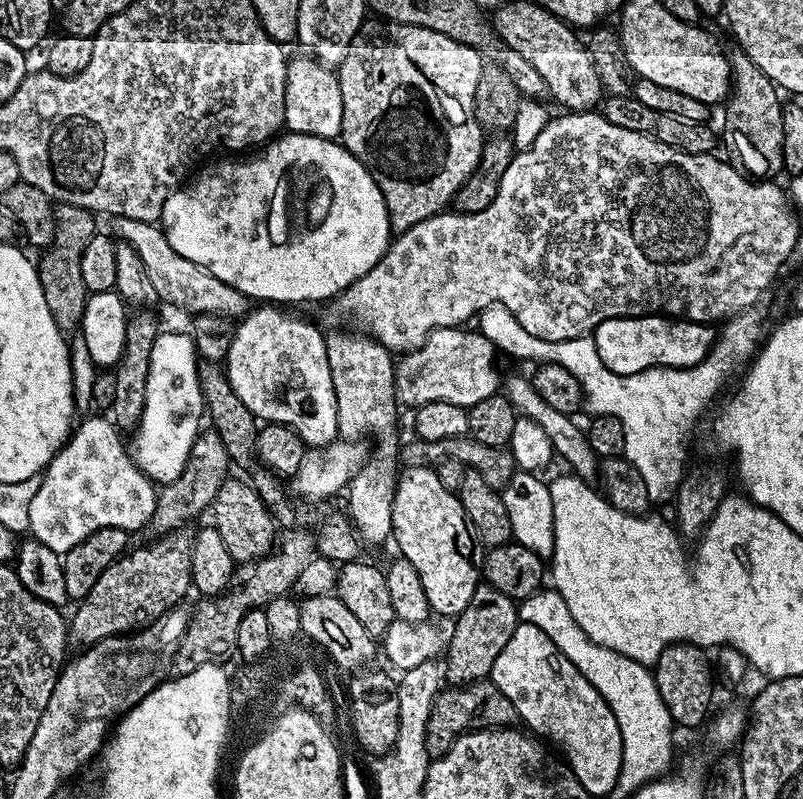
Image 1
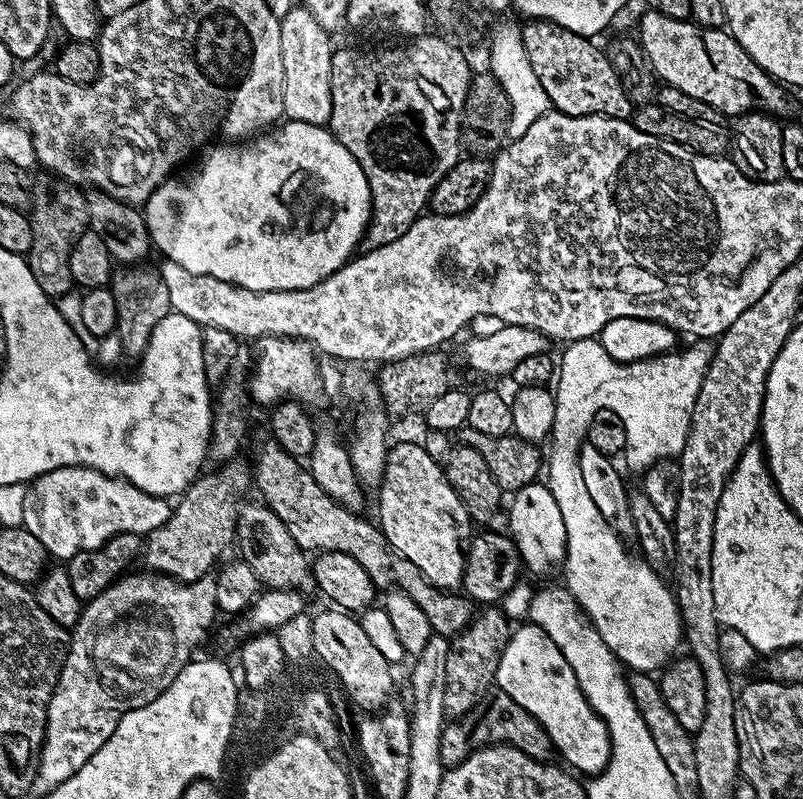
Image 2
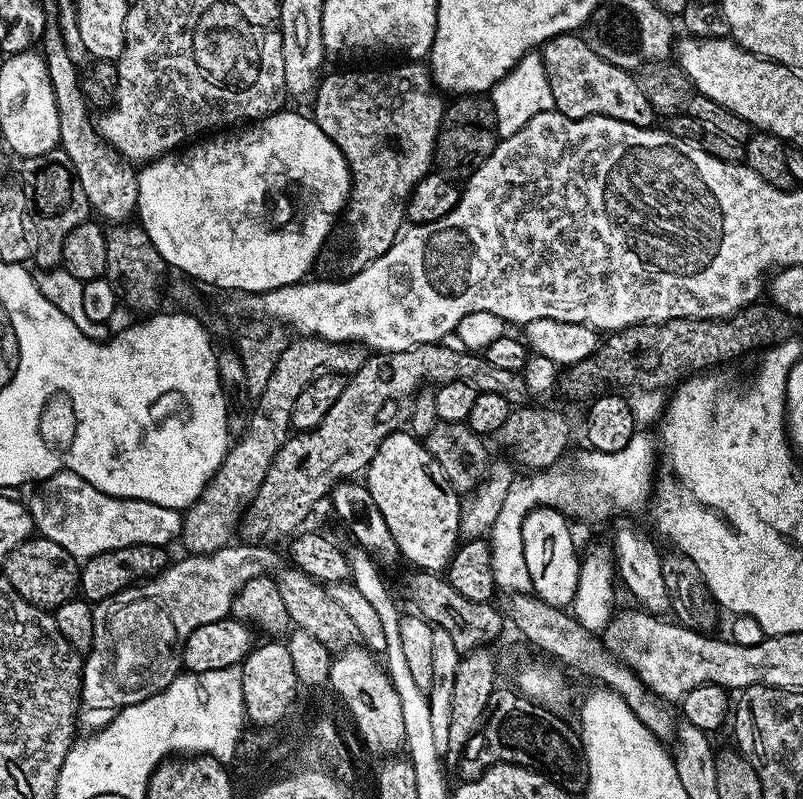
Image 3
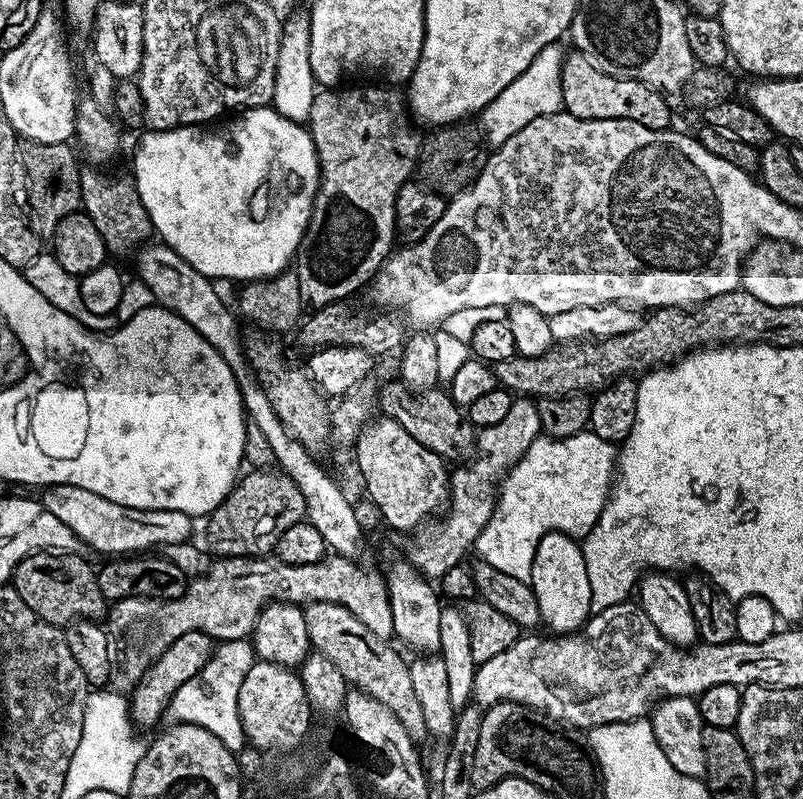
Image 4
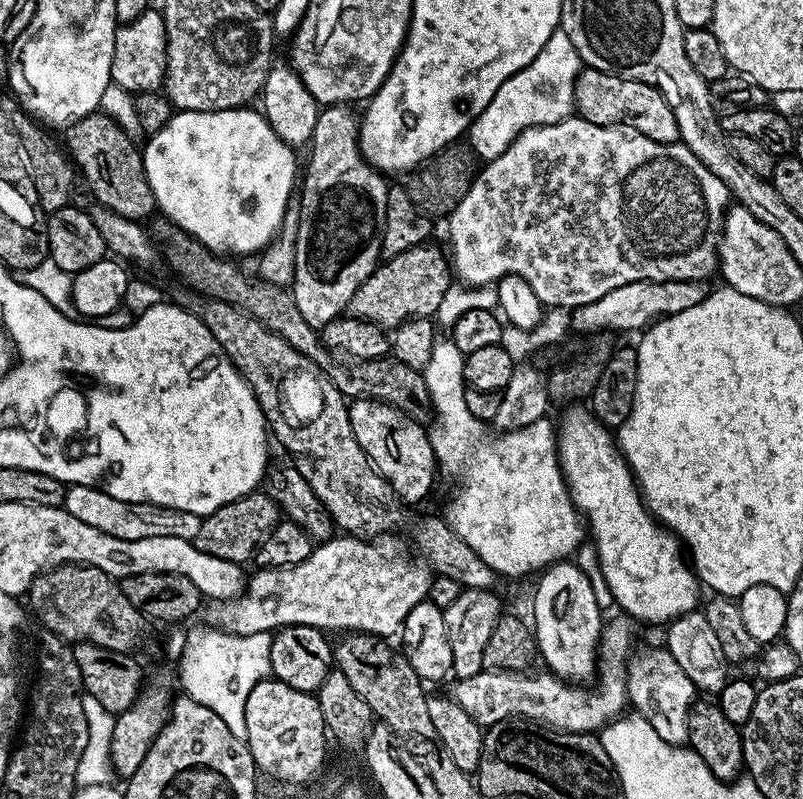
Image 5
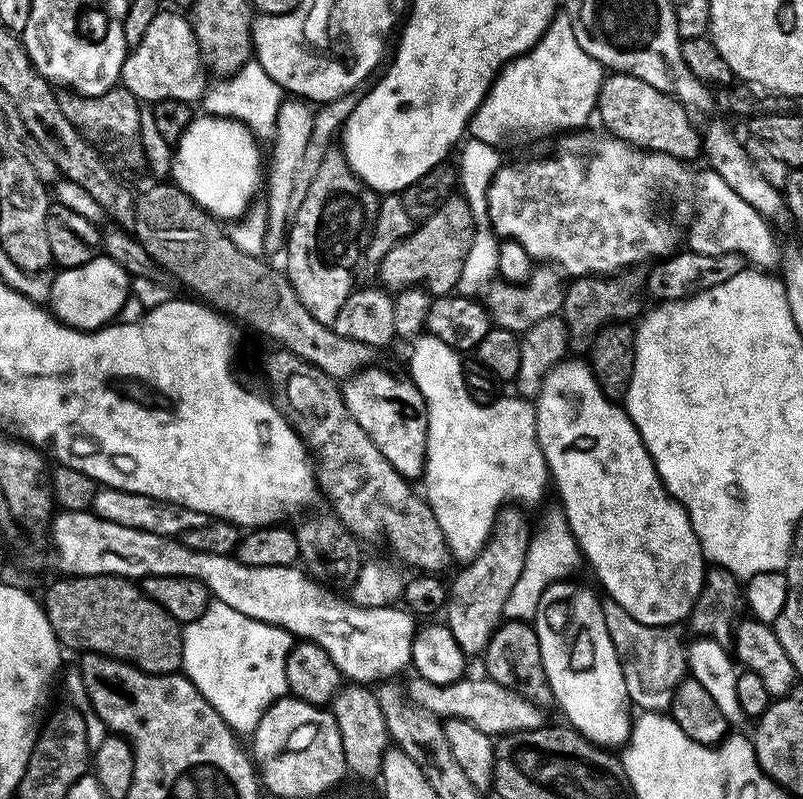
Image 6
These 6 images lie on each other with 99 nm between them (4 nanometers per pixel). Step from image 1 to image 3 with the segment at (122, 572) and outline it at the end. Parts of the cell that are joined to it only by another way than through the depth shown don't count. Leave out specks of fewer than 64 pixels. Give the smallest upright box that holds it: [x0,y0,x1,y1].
[178,336,369,556]

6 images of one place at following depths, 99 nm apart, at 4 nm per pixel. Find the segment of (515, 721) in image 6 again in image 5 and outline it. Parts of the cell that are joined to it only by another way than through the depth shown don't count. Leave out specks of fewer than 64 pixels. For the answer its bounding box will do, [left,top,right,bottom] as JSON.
[450,614,637,733]

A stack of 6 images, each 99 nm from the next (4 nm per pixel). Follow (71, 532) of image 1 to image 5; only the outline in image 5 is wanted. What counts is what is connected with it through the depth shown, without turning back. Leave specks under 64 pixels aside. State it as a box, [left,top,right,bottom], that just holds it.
[64,484,201,541]

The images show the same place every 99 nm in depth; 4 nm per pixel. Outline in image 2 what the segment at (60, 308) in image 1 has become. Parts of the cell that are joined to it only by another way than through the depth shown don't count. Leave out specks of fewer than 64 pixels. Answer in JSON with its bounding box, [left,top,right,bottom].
[26,172,89,298]

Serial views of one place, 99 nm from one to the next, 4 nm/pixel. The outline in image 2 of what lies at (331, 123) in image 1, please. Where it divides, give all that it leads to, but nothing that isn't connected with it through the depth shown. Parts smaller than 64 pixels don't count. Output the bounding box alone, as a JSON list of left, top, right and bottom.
[280,6,334,125]

